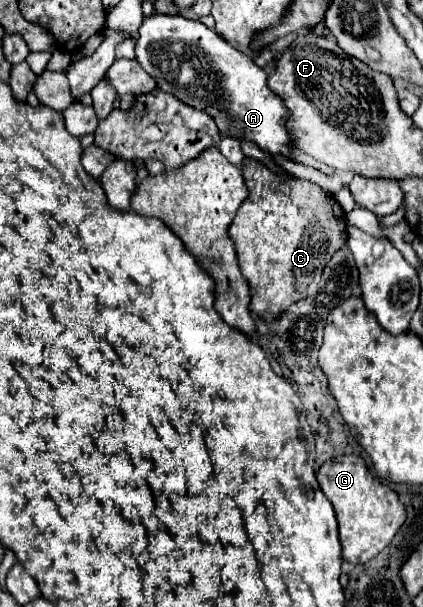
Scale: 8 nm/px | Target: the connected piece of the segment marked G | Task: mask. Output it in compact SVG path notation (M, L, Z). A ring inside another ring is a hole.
M336 456L324 462L318 470L318 484L334 506L342 542L342 558L346 562L366 564L368 560L372 560L390 544L390 540L406 520L406 508L398 500L398 494L394 492L394 496L390 496L392 490L374 474L370 474L366 462L360 456Z

